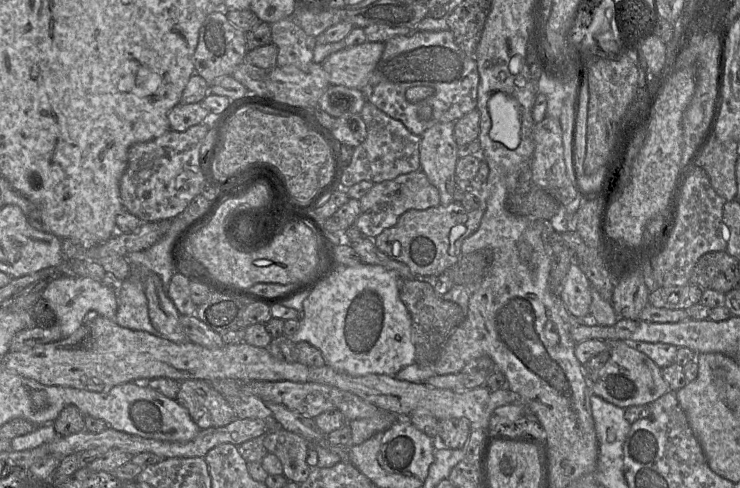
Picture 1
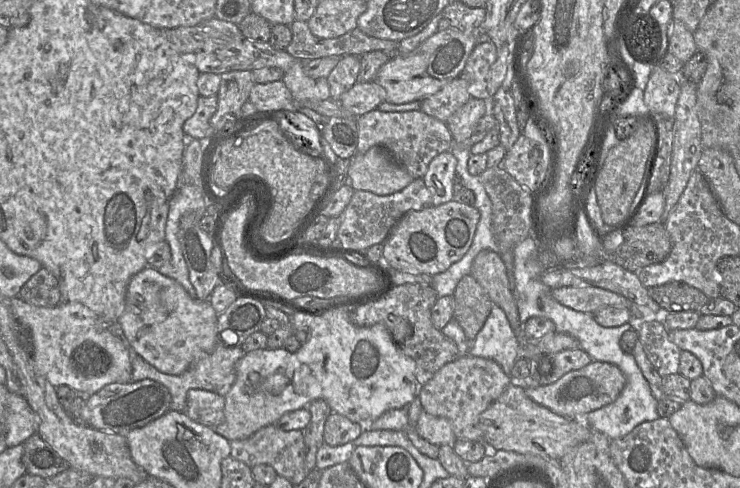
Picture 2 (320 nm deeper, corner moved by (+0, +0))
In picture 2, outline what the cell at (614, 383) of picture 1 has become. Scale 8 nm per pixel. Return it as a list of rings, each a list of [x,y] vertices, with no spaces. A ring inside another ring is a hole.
[[[593,360],[581,369],[566,373],[552,384],[526,388],[525,393],[534,402],[552,412],[572,418],[612,403],[618,398],[625,384],[626,377],[616,365]]]

